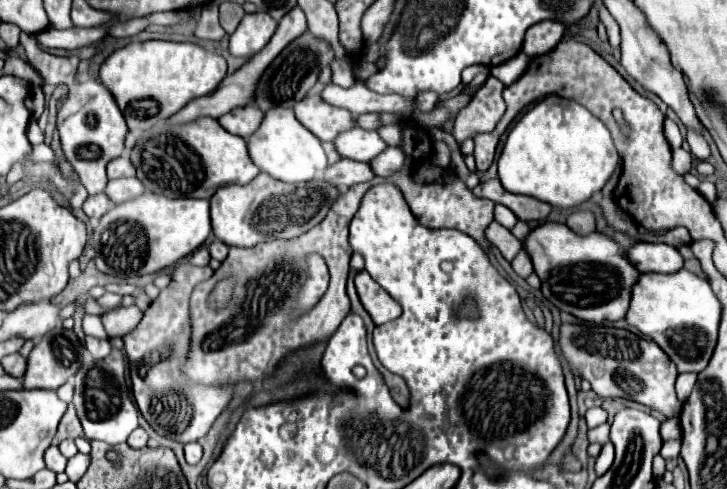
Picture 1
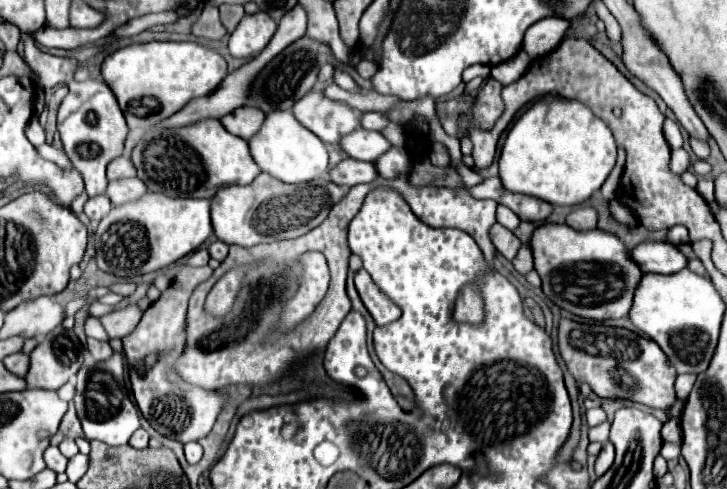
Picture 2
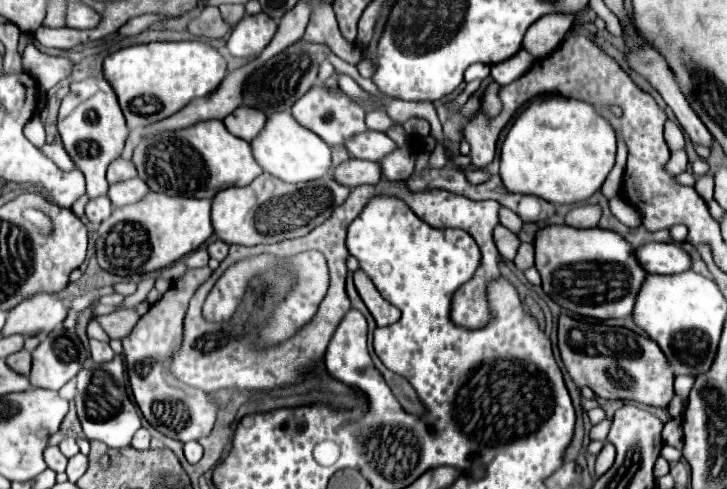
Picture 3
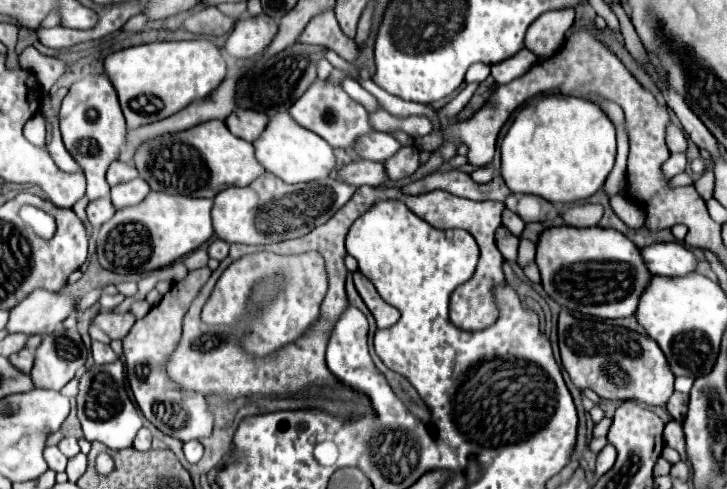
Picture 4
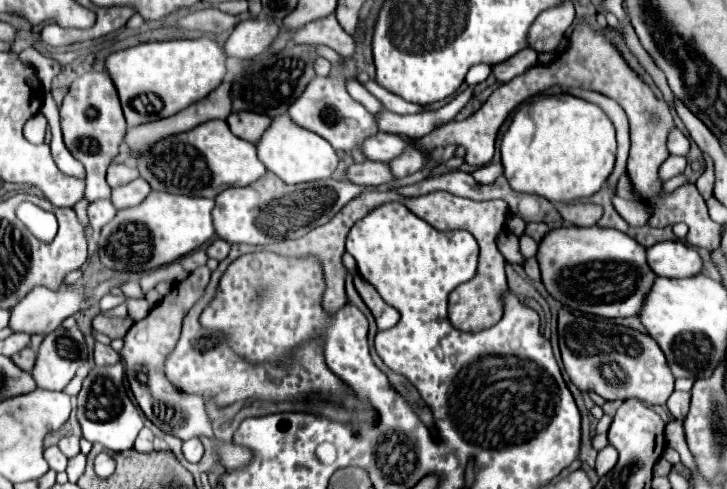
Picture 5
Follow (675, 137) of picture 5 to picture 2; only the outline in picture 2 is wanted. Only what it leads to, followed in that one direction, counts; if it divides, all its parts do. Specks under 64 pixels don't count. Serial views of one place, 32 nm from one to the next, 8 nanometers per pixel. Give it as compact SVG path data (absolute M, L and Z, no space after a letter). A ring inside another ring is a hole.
M666 120L666 124L664 124L664 136L666 136L666 142L668 142L668 146L672 150L678 150L684 144L680 126L674 120Z

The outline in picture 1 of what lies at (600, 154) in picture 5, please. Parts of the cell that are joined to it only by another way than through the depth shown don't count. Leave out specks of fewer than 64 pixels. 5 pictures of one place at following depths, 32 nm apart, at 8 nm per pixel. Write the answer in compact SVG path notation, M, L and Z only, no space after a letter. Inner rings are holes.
M548 96L536 102L530 110L526 110L510 130L504 150L498 158L498 178L508 192L532 196L542 202L548 202L550 206L572 208L586 202L596 190L602 190L606 180L612 176L616 164L618 164L618 152L604 122L592 116L588 108L580 106L574 100Z

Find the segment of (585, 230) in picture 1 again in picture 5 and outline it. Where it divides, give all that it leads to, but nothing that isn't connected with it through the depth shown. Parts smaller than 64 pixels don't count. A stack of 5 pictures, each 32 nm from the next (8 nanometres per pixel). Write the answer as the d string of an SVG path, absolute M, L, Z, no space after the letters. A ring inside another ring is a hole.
M578 202L578 204L556 204L556 210L560 216L574 224L574 226L594 226L602 216L602 206L590 204L590 202Z

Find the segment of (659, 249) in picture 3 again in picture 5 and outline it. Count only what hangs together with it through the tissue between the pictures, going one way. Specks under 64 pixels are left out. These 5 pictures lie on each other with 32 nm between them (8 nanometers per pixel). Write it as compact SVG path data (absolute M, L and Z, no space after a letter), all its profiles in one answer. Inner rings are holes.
M680 240L658 242L648 248L650 268L664 278L688 278L702 274L702 258L698 250Z

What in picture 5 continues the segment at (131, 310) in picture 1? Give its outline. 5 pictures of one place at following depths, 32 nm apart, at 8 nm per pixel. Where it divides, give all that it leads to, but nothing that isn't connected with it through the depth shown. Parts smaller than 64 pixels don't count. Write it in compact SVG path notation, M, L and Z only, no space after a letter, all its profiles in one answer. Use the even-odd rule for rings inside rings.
M98 314L94 318L94 322L92 322L92 326L94 326L96 332L106 334L110 338L124 338L132 324L134 324L132 318L108 318L104 314Z

